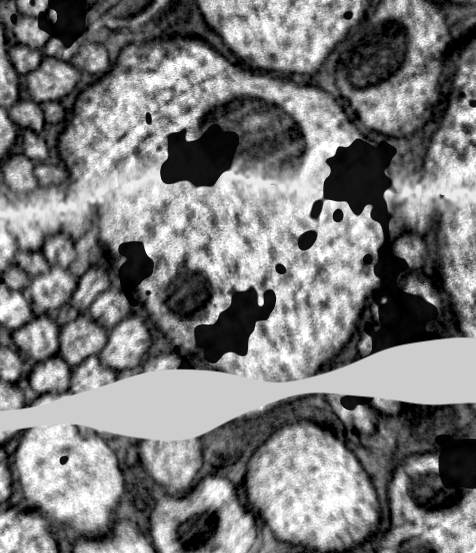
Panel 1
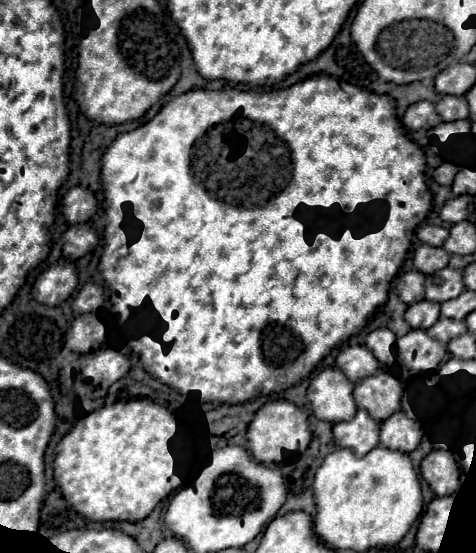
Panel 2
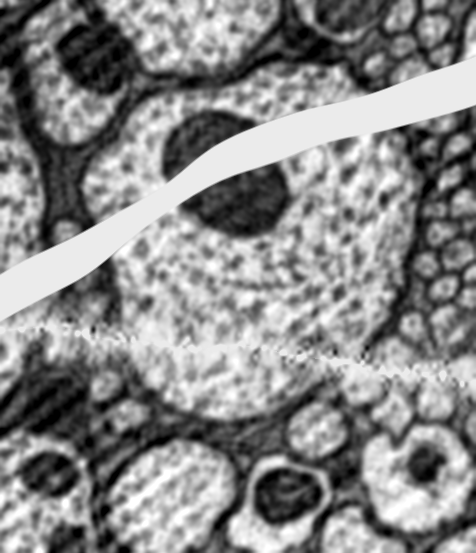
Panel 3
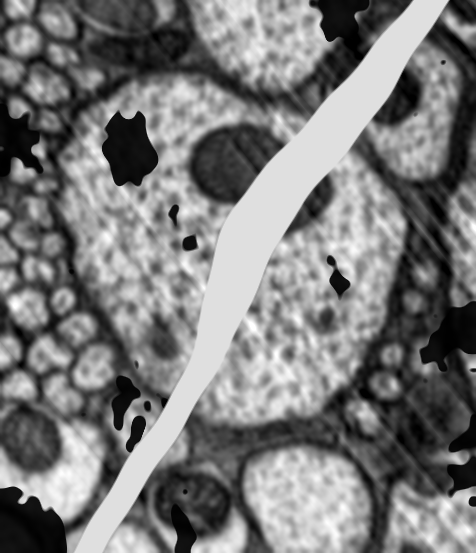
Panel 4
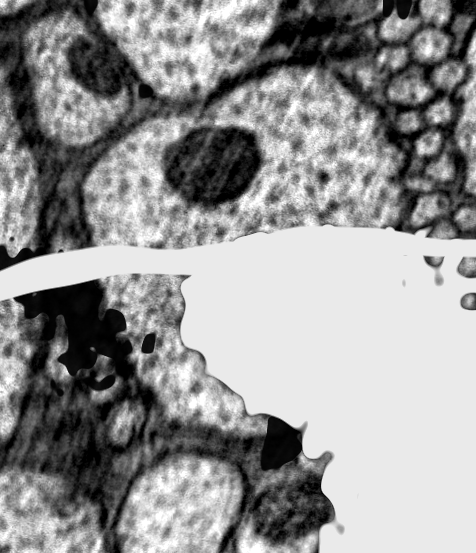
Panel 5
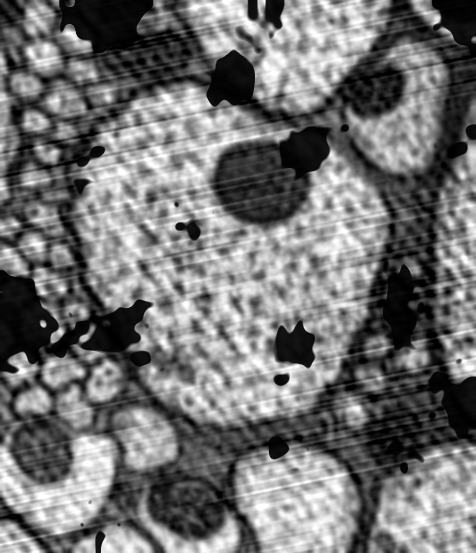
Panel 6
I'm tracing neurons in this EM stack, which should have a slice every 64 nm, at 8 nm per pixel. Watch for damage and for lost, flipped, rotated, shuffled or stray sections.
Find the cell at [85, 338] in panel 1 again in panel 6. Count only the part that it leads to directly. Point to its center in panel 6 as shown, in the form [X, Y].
[58, 370]

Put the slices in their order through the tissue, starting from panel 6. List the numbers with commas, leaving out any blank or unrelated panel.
6, 5, 4, 3, 2, 1

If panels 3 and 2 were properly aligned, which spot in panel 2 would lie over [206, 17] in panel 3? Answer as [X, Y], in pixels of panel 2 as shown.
[267, 30]

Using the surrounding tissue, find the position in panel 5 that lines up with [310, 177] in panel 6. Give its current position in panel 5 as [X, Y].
[163, 161]

